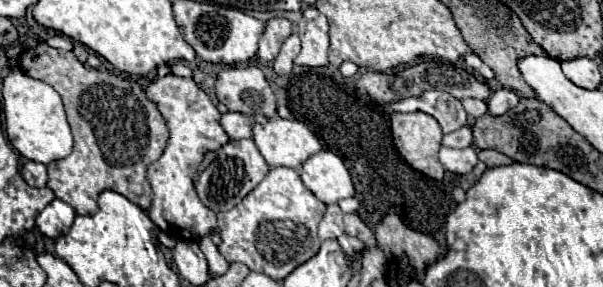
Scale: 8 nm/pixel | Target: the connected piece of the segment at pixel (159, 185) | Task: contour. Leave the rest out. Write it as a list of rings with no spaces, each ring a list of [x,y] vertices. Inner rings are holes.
[[[174,74],[150,82],[150,86],[146,88],[146,96],[158,106],[170,130],[164,154],[154,164],[150,164],[146,172],[146,178],[154,192],[148,216],[162,232],[170,234],[172,238],[200,242],[200,238],[216,230],[216,214],[200,202],[194,190],[194,176],[206,152],[218,150],[228,142],[228,136],[220,126],[220,112],[210,96],[200,90],[194,80]]]

